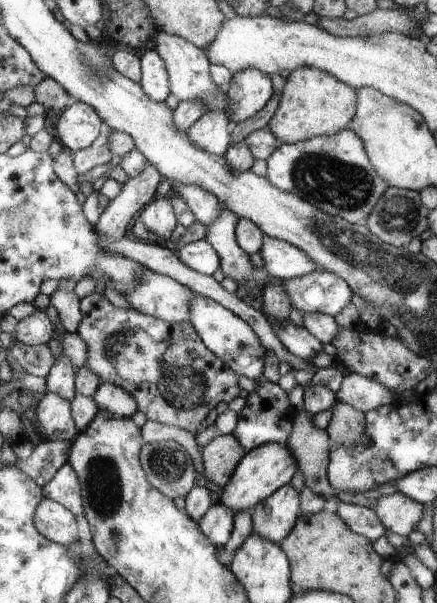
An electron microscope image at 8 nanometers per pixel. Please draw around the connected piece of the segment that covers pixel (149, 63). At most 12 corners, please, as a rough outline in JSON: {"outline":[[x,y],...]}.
{"outline":[[143,54],[139,84],[150,100],[164,102],[170,83],[161,56]]}

